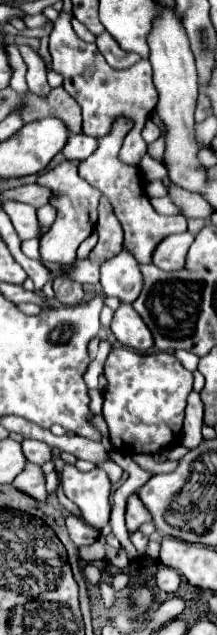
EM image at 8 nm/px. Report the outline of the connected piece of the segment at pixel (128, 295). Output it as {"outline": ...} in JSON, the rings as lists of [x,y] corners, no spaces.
{"outline":[[[123,248],[118,256],[106,260],[106,262],[102,264],[102,268],[100,268],[100,284],[102,284],[106,296],[116,296],[116,298],[120,298],[122,302],[132,304],[132,302],[138,298],[138,294],[140,294],[140,290],[142,290],[142,284],[144,284],[144,278],[142,278],[142,274],[140,274],[140,264],[136,262],[136,258],[134,258],[132,254],[126,252],[126,248]]]}

